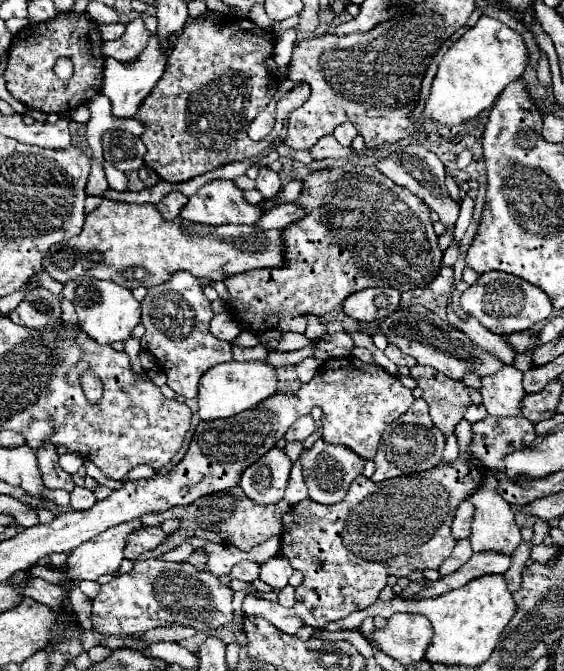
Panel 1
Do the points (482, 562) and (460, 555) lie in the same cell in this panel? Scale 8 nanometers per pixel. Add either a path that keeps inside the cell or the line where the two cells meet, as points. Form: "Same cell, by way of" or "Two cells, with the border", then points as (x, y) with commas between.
Two cells, with the border (441, 576), (450, 575), (450, 573), (457, 571), (460, 567), (462, 567), (462, 565), (464, 565), (464, 563), (467, 563), (472, 558), (473, 552)

